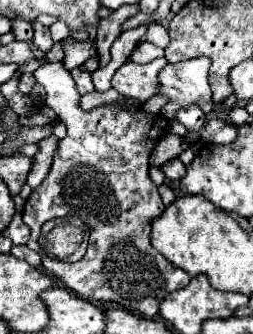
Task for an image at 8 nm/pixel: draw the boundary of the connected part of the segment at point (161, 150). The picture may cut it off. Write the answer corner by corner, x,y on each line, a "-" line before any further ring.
169,133
167,137
163,137
163,139
157,141
157,145
155,145
153,153
151,153
151,165
161,167
161,165
167,163
169,159
179,157
179,153
181,153
183,149
187,149
187,147
189,147
189,143
185,143
179,135
171,135
171,133

